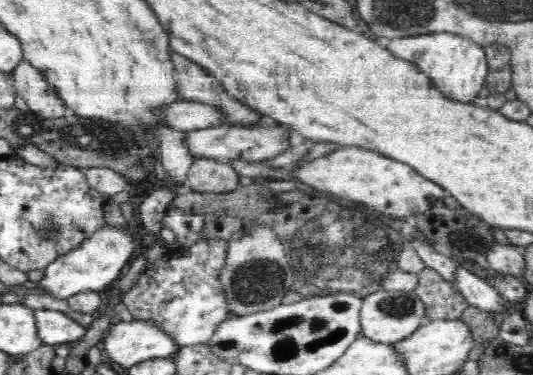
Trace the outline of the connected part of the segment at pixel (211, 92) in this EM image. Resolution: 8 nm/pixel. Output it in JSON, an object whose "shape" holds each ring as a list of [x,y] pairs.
{"shape":[[[177,53],[173,54],[173,60],[184,101],[204,102],[226,109],[233,116],[229,123],[254,123],[261,120],[262,116],[258,113],[239,105],[238,100],[226,92],[222,82],[206,69]]]}

